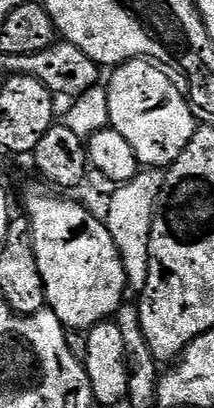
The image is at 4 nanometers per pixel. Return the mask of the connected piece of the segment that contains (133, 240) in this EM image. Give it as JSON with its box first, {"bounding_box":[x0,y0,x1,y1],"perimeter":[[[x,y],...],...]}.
{"bounding_box":[104,168,166,290],"perimeter":[[[146,168],[137,172],[127,184],[119,184],[114,194],[109,196],[104,215],[104,223],[112,234],[112,242],[116,242],[116,250],[120,250],[120,258],[124,262],[126,283],[131,289],[140,290],[148,278],[148,242],[154,217],[154,203],[158,201],[160,190],[166,177],[161,168]]]}

